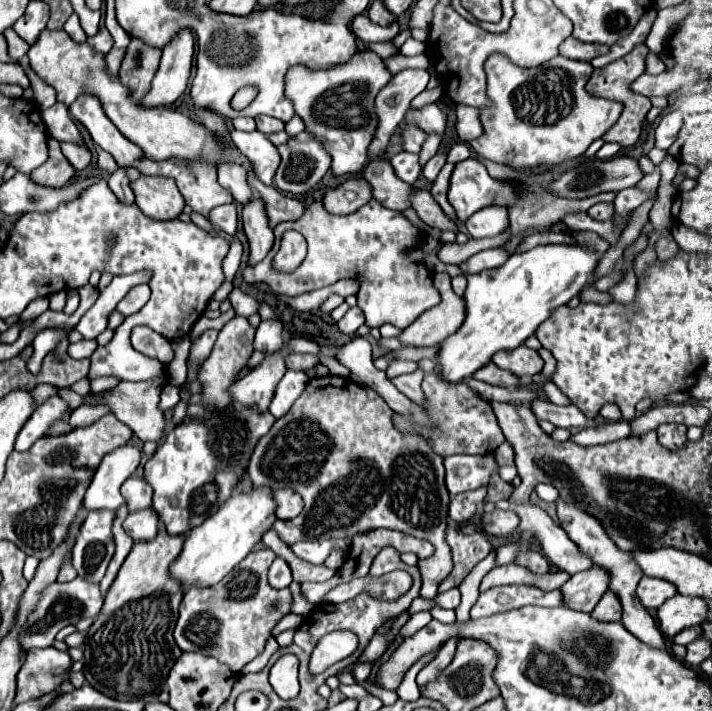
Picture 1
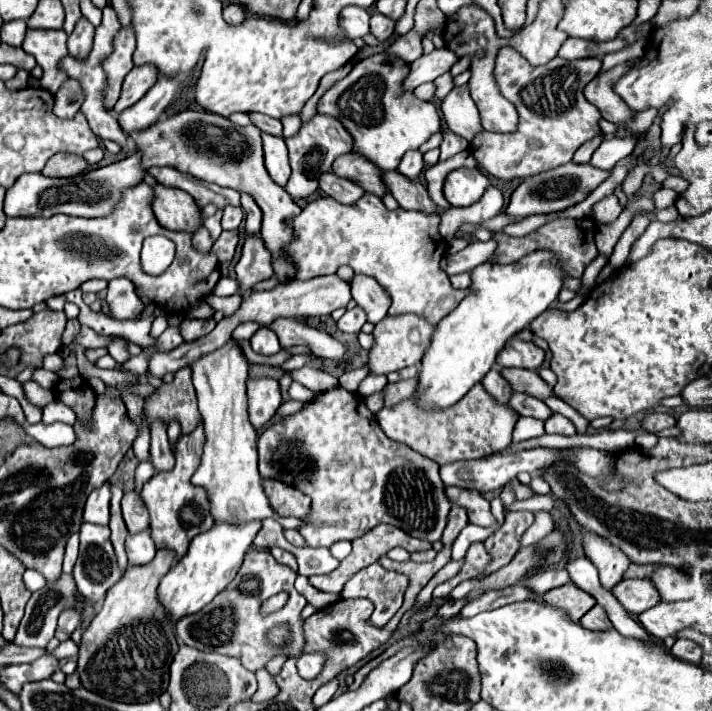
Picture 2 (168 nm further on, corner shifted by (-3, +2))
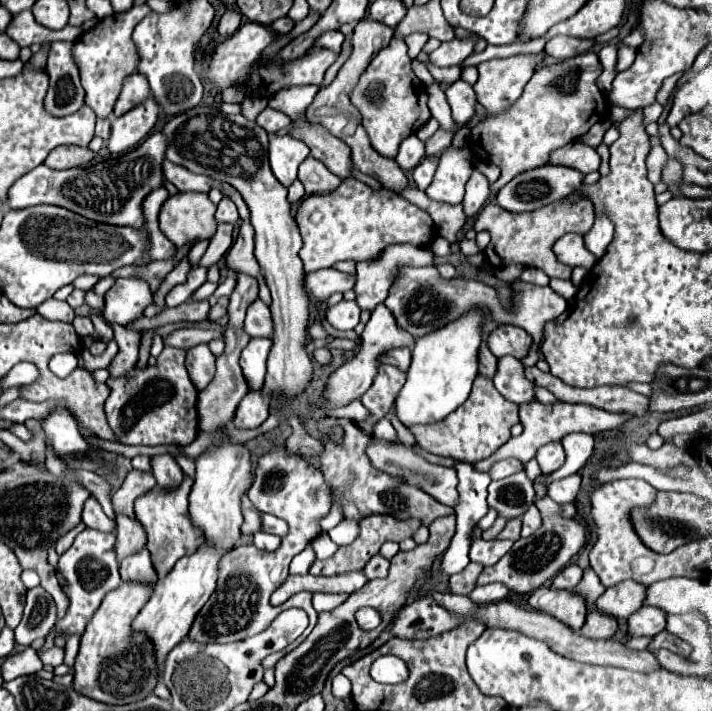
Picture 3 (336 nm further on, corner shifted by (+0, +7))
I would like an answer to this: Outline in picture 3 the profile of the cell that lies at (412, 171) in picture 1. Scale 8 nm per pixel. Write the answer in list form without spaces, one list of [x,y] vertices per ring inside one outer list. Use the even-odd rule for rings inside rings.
[[[413,134],[405,138],[405,142],[401,142],[399,154],[395,160],[403,170],[413,170],[421,164],[423,158],[425,158],[425,144],[417,138],[417,134]]]

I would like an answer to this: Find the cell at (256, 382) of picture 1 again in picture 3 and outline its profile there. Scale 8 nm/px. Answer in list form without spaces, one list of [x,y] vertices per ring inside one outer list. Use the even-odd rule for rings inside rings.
[[[251,390],[237,406],[233,424],[237,428],[257,428],[269,416],[271,396],[263,390]]]

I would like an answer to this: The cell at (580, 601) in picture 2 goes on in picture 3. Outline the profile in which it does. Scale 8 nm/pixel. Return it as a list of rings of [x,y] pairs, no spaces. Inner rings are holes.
[[[541,586],[529,596],[529,606],[541,612],[561,618],[573,630],[579,630],[585,622],[585,600],[581,594],[571,590],[555,590],[551,586]]]

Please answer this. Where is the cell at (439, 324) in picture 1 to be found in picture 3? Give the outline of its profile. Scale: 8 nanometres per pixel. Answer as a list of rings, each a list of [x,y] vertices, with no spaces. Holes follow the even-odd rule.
[[[379,304],[373,310],[369,322],[365,324],[365,330],[361,334],[359,352],[331,374],[331,378],[327,382],[327,394],[323,396],[323,400],[327,402],[327,406],[335,408],[335,406],[345,406],[355,398],[361,398],[361,394],[365,394],[369,390],[371,382],[377,376],[377,370],[381,366],[379,356],[389,352],[389,350],[395,350],[395,348],[413,348],[413,346],[415,346],[415,338],[397,324],[395,316],[391,314],[391,310],[385,304]]]

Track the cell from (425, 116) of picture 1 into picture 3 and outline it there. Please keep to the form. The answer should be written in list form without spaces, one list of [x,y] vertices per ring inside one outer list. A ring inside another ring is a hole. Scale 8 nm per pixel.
[[[397,36],[389,46],[373,56],[371,64],[349,94],[349,100],[361,112],[361,122],[369,134],[373,150],[385,158],[395,158],[399,144],[431,118],[427,108],[427,90],[411,70],[411,58],[407,56],[405,40]]]

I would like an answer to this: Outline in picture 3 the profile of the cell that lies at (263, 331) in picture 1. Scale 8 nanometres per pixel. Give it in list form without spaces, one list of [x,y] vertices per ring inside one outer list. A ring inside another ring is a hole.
[[[251,338],[245,350],[241,352],[241,368],[245,378],[249,378],[249,388],[259,390],[263,386],[265,362],[273,342],[271,338]]]

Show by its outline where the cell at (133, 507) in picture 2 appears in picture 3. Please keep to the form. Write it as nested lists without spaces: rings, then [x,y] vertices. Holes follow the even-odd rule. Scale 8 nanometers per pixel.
[[[115,514],[115,522],[117,522],[117,542],[115,542],[117,558],[135,554],[145,546],[147,534],[141,522],[137,522],[135,518],[127,518],[125,514]]]

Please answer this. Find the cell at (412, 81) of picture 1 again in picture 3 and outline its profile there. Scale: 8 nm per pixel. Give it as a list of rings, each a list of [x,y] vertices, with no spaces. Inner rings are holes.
[[[451,40],[443,42],[437,50],[429,54],[433,66],[459,66],[473,52],[473,40]]]

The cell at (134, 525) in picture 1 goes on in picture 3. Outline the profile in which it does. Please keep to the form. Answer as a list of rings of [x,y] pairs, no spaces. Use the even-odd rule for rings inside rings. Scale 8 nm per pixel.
[[[147,548],[123,558],[119,572],[121,572],[123,580],[139,580],[139,582],[149,582],[149,584],[153,584],[157,580],[157,574],[151,564],[151,556],[149,556]]]

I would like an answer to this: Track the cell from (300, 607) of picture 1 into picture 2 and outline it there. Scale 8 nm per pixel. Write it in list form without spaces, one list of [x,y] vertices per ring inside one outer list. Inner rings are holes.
[[[298,575],[298,579],[296,579],[296,589],[298,589],[298,593],[302,593],[302,595],[308,599],[310,605],[314,605],[314,607],[318,607],[318,609],[328,607],[328,605],[332,605],[332,603],[336,603],[336,601],[340,599],[338,593],[316,591],[316,587],[312,587],[312,585],[308,583],[308,577],[302,577],[302,575]]]

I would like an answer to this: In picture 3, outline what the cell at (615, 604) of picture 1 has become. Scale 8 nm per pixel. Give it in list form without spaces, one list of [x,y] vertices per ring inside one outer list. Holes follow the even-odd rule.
[[[595,608],[587,610],[581,634],[585,634],[587,638],[611,638],[615,632],[617,632],[617,620],[613,616],[603,614]]]

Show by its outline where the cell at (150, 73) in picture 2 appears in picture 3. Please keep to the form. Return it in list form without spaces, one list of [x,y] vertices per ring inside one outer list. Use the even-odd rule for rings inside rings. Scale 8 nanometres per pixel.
[[[133,72],[129,74],[125,80],[123,80],[123,90],[117,98],[117,104],[115,104],[115,116],[121,116],[125,114],[127,110],[131,110],[133,106],[141,104],[147,96],[149,96],[149,82],[147,78],[143,78],[139,72]]]

